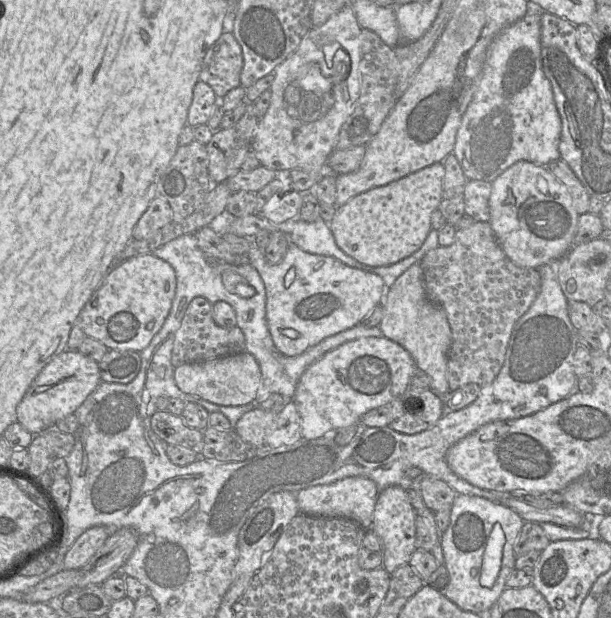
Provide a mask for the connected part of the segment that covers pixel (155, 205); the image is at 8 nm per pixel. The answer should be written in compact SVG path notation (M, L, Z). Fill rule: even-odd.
M155 197L137 222L133 238L142 240L152 236L170 222L172 222L172 209L169 203L163 198Z

